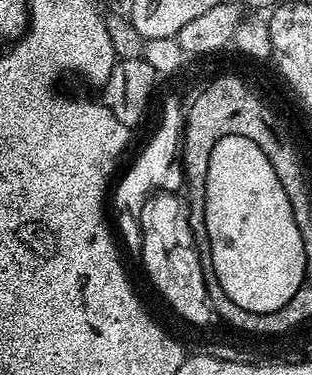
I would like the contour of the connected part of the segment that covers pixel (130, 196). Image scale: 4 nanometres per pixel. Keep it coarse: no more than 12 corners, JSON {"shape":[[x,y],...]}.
{"shape":[[163,103],[159,128],[114,184],[121,214],[184,186],[184,112]]}

